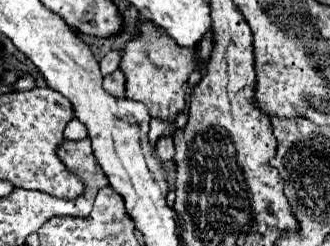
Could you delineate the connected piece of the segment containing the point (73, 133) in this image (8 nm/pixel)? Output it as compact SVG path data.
M73 119L65 129L65 137L69 141L81 141L81 139L87 137L87 127L79 119Z

